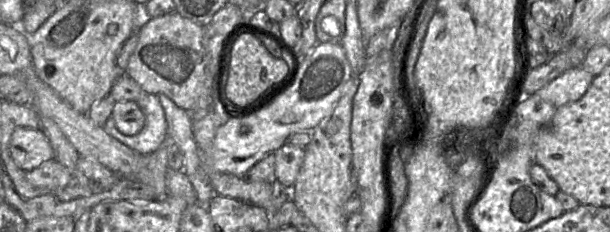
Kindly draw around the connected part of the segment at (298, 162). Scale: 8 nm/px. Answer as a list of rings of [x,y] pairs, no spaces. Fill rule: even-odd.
[[[284,144],[275,151],[275,180],[279,188],[291,190],[305,157],[305,148]]]

